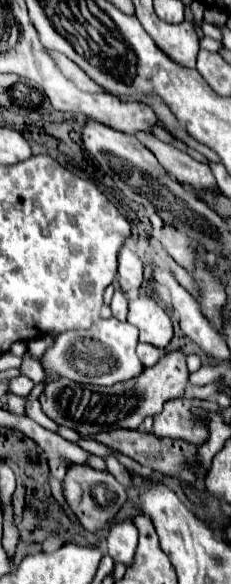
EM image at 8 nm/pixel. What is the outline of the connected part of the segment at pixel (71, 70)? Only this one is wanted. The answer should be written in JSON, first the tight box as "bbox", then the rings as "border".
{"bbox":[47,50,103,92],"border":[[[47,50],[47,54],[51,54],[51,58],[55,58],[55,64],[59,66],[59,70],[65,74],[67,80],[71,80],[77,88],[81,88],[83,92],[103,92],[101,86],[97,86],[95,82],[91,82],[91,78],[87,78],[87,74],[75,64],[71,62],[67,56],[59,54],[59,52],[51,52]]]}

